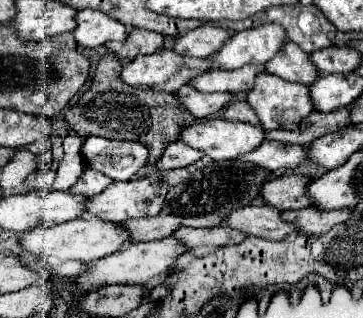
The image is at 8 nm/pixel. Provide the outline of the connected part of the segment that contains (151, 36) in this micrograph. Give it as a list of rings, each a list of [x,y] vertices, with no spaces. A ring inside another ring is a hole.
[[[131,28],[123,42],[105,44],[107,50],[111,50],[119,58],[127,58],[127,60],[133,60],[139,54],[153,54],[161,46],[163,46],[161,34],[151,32],[151,30],[139,30],[139,28]]]

